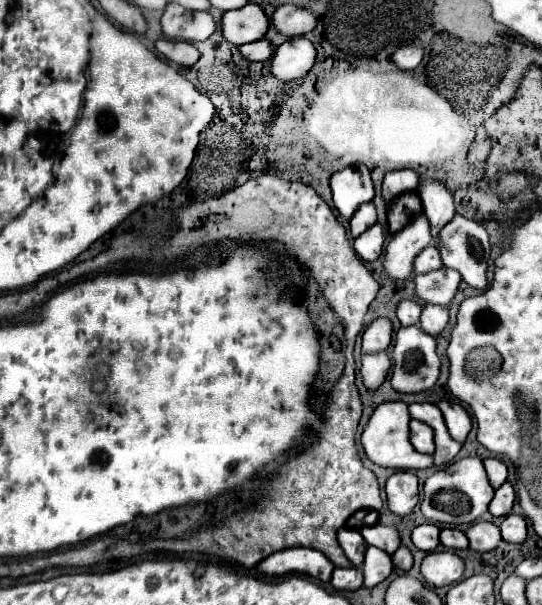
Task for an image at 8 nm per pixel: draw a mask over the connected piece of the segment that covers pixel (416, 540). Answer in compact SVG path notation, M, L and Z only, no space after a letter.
M423 524L423 526L417 526L411 534L413 538L413 544L423 550L423 552L433 552L435 546L439 544L439 532L441 528L437 524Z

